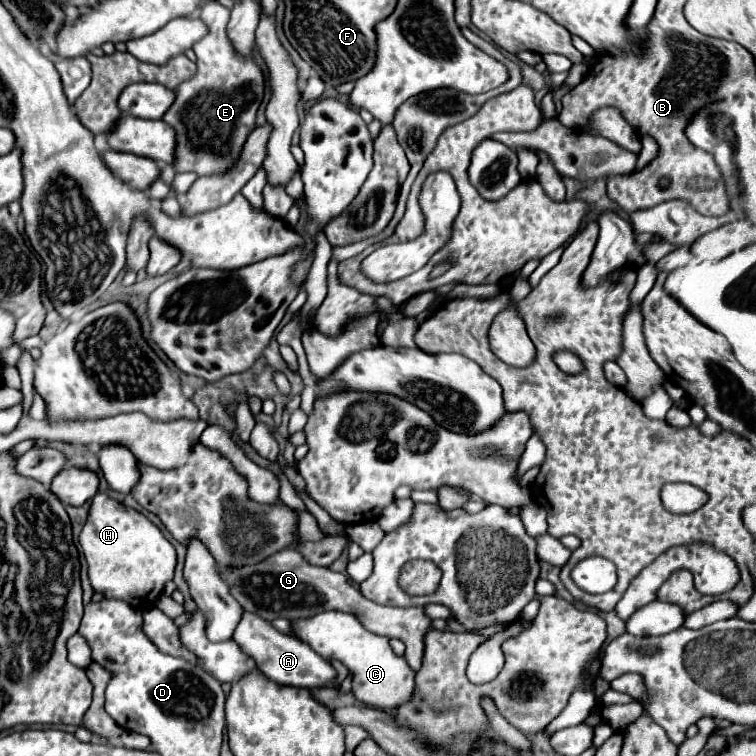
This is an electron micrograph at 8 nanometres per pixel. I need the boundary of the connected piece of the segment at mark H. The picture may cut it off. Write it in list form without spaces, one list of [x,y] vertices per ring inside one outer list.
[[[99,492],[91,502],[89,518],[87,518],[87,522],[81,530],[79,542],[83,546],[83,554],[85,554],[85,560],[87,560],[87,566],[89,566],[91,586],[95,588],[95,592],[103,592],[105,598],[121,598],[121,600],[125,600],[125,602],[133,604],[135,608],[141,608],[141,610],[151,608],[155,604],[155,600],[161,596],[165,582],[173,578],[173,570],[175,570],[175,548],[173,548],[173,544],[141,512],[119,504],[117,500],[109,498],[103,492]]]

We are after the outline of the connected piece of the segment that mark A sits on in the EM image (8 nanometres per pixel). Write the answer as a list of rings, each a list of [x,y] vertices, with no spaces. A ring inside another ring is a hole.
[[[243,612],[243,618],[239,620],[239,626],[235,628],[233,638],[239,642],[243,650],[247,650],[251,658],[255,658],[257,670],[277,684],[295,686],[295,688],[321,688],[321,686],[329,686],[337,678],[337,670],[315,650],[311,650],[311,646],[307,646],[297,638],[281,634],[257,614]]]

